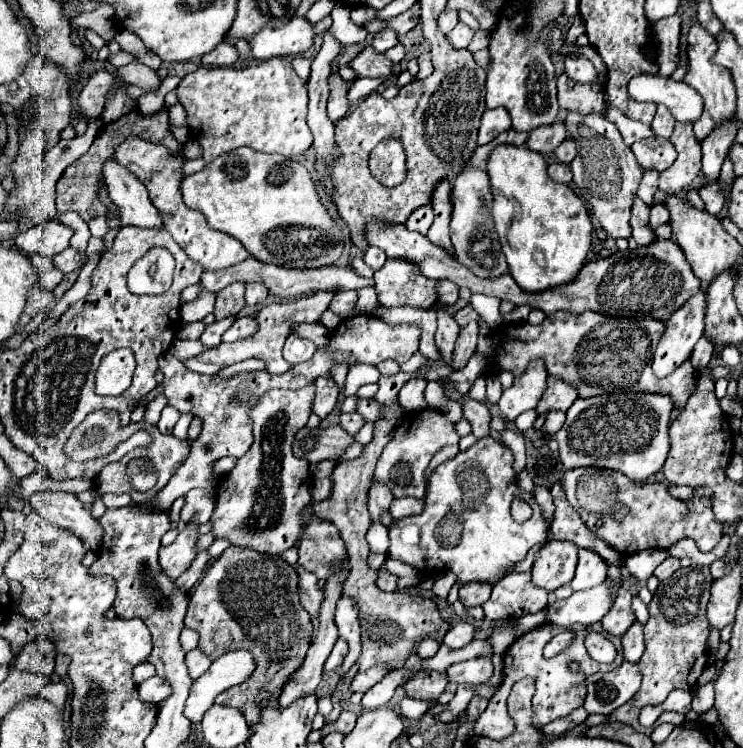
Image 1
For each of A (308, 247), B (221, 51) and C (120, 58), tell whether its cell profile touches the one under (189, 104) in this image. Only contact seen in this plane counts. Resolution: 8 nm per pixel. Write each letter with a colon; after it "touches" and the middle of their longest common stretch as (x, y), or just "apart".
A: touches (253, 149)
B: touches (215, 66)
C: apart

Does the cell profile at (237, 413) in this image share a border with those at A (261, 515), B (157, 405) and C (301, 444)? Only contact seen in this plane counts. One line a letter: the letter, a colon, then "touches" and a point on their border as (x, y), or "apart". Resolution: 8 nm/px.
A: touches (256, 402)
B: touches (166, 397)
C: apart

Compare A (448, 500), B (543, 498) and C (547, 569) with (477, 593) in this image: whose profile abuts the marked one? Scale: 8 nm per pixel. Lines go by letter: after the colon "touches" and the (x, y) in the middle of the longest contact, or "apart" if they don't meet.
A: touches (477, 581)
B: apart
C: apart

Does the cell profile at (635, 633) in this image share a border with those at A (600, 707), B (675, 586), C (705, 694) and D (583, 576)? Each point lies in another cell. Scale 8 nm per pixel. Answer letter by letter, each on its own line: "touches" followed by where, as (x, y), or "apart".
A: touches (630, 662)
B: touches (643, 643)
C: apart
D: apart

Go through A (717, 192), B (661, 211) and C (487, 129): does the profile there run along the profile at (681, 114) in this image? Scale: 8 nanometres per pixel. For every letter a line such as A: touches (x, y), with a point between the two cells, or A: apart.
A: apart
B: apart
C: apart

